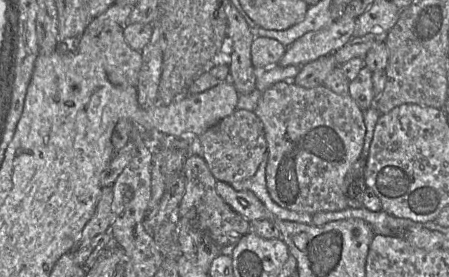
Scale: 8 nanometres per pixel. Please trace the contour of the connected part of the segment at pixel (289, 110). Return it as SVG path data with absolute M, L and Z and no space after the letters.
M282 81L273 84L261 93L261 97L254 112L262 122L266 136L267 149L269 152L269 159L266 167L266 185L271 198L283 208L295 212L308 213L310 215L321 211L340 211L349 208L342 195L342 185L351 166L361 157L366 132L363 111L351 96L338 95L328 88L325 88L323 85L307 89L294 84L293 81Z

